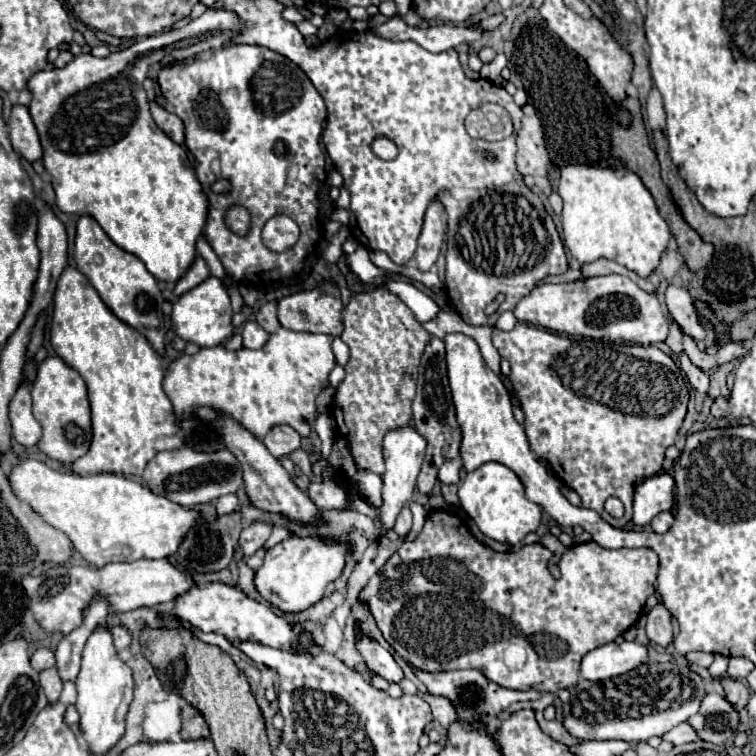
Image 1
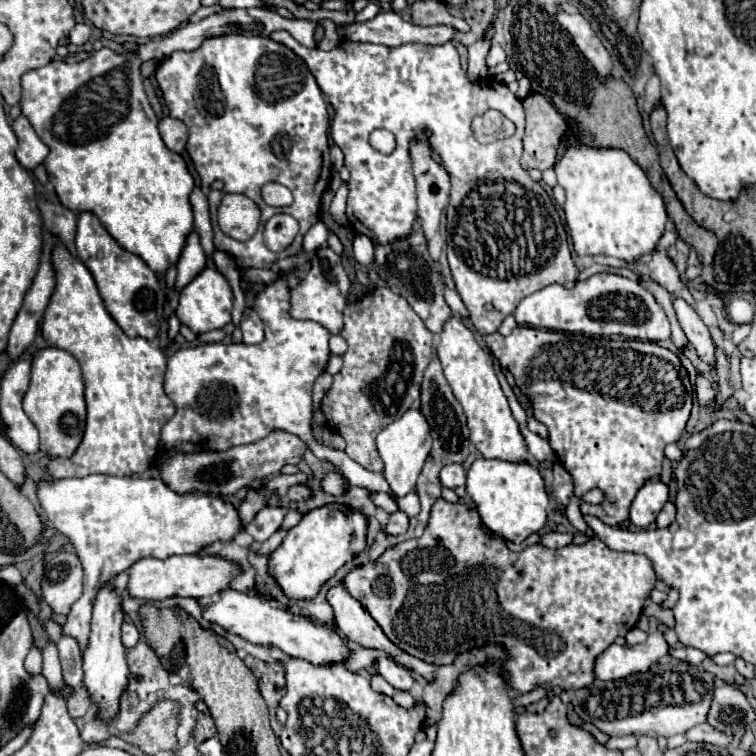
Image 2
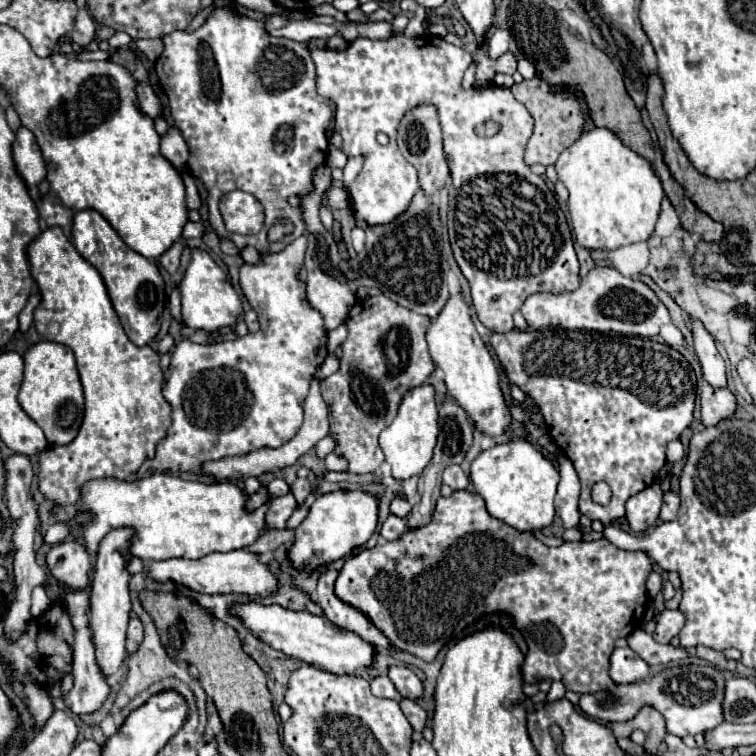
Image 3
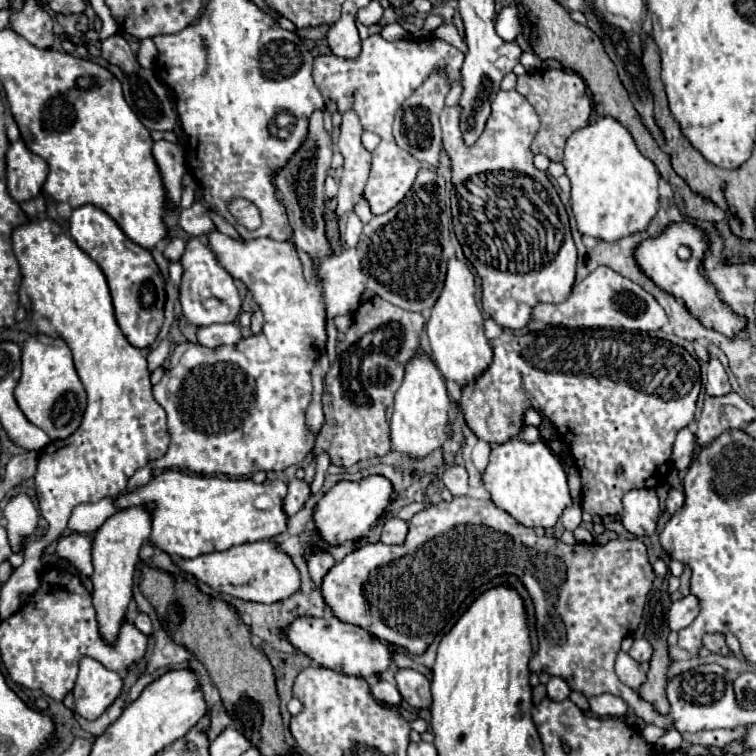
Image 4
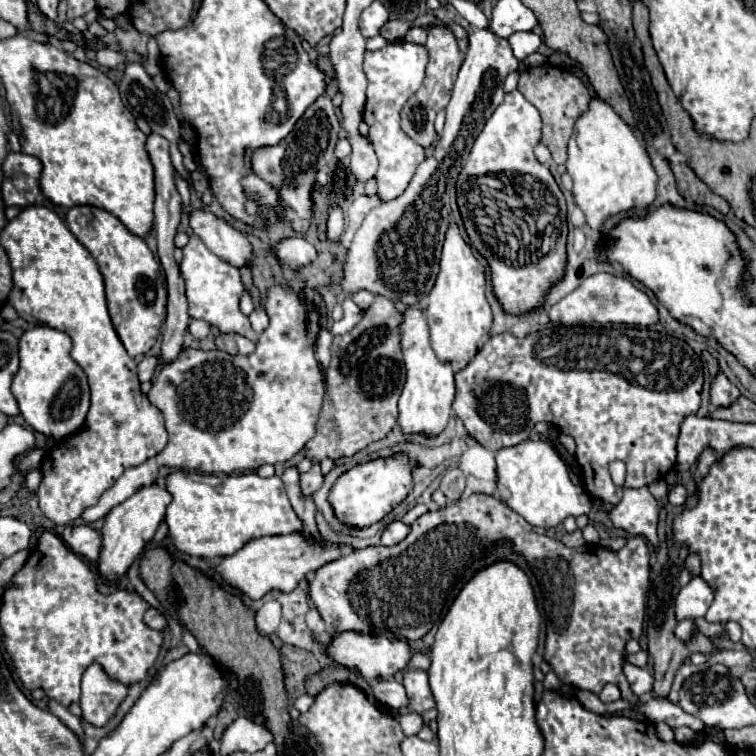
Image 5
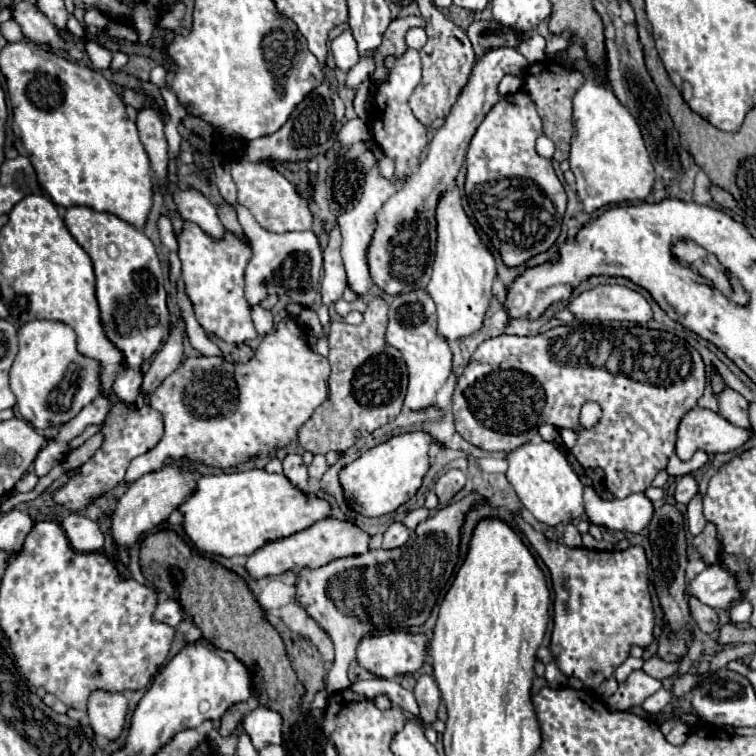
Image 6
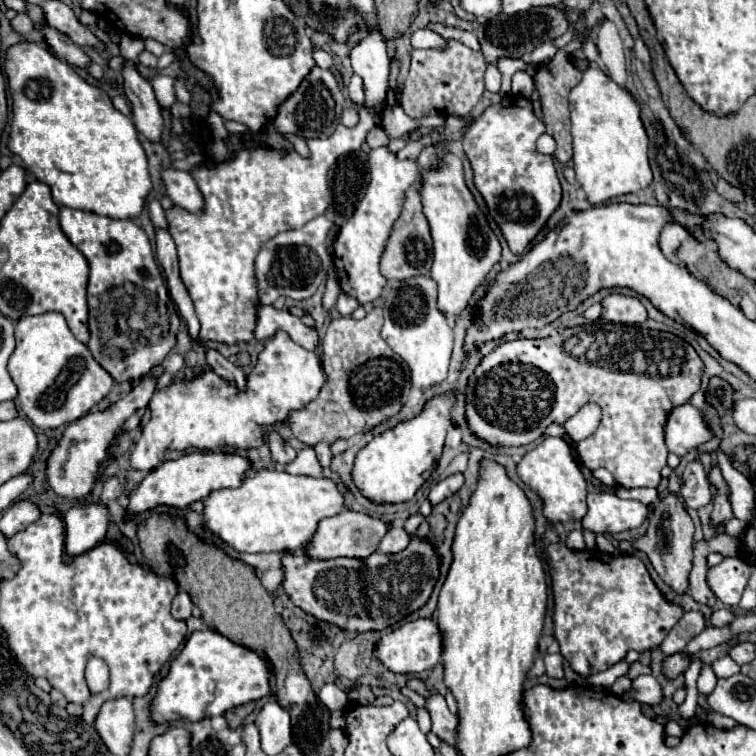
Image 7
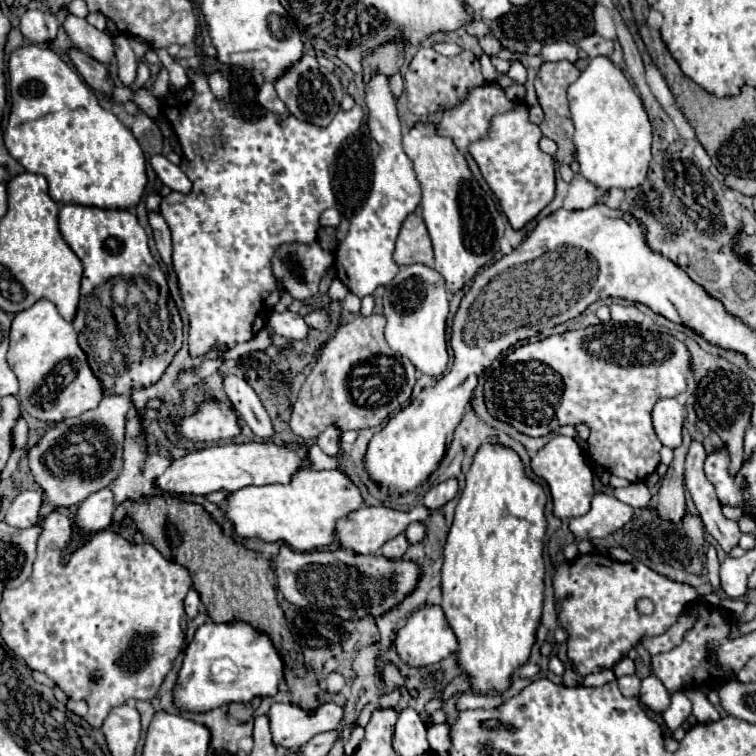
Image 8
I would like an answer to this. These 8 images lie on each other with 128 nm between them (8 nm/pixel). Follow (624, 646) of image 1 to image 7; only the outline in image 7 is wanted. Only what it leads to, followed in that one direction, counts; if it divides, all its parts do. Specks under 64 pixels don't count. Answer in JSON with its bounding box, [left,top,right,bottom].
[622,558,748,706]

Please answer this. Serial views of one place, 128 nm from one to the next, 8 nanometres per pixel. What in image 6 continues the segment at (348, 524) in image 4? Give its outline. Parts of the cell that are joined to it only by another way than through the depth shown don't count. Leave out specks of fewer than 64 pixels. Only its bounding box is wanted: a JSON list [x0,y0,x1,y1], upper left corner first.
[340,430,432,516]

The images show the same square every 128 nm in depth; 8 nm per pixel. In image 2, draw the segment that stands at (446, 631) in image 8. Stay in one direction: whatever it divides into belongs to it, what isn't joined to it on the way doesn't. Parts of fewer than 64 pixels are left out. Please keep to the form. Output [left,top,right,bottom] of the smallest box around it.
[204,590,352,666]

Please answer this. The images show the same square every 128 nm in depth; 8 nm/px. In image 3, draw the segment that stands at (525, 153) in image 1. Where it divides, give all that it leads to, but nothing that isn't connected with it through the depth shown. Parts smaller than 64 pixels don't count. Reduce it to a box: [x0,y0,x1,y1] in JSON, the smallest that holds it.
[512,76,586,164]

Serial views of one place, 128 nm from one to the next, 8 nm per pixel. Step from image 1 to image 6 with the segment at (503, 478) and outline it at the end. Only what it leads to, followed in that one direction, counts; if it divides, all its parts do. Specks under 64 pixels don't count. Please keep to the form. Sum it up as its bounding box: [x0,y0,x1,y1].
[508,442,584,526]

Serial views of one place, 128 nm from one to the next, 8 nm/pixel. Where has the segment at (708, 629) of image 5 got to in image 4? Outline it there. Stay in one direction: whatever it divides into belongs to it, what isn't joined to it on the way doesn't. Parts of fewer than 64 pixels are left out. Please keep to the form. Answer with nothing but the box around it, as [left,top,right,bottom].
[702,634,728,656]

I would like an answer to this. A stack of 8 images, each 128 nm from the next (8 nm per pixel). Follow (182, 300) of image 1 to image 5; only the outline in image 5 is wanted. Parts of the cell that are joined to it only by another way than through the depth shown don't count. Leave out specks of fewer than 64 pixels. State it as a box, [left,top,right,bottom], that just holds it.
[180,234,258,342]

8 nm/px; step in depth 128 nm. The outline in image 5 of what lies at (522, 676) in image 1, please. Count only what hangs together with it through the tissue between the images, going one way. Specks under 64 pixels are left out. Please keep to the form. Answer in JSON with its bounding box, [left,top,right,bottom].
[308,494,706,734]

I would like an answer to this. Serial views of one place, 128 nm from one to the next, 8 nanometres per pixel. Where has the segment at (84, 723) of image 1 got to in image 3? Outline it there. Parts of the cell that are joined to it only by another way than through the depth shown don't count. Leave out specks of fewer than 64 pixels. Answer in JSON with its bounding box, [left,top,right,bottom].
[90,528,132,676]

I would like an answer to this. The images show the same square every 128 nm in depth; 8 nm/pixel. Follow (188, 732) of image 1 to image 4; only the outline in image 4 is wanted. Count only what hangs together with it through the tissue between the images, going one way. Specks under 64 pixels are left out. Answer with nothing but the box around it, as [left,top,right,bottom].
[208,702,232,740]

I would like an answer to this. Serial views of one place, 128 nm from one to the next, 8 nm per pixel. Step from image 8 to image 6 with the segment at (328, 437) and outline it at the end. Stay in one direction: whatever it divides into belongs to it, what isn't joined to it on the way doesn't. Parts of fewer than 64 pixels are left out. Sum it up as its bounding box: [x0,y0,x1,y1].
[308,454,328,480]

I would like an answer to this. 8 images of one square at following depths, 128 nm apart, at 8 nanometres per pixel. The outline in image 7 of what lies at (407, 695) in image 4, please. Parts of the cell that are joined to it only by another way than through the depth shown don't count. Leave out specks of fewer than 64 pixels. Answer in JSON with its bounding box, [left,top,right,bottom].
[426,694,458,748]

